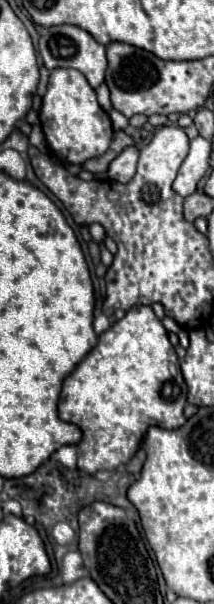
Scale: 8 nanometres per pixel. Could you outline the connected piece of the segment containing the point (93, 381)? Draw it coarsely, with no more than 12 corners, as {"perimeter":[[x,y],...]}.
{"perimeter":[[139,305],[63,381],[77,467],[113,471],[185,423],[167,329]]}

